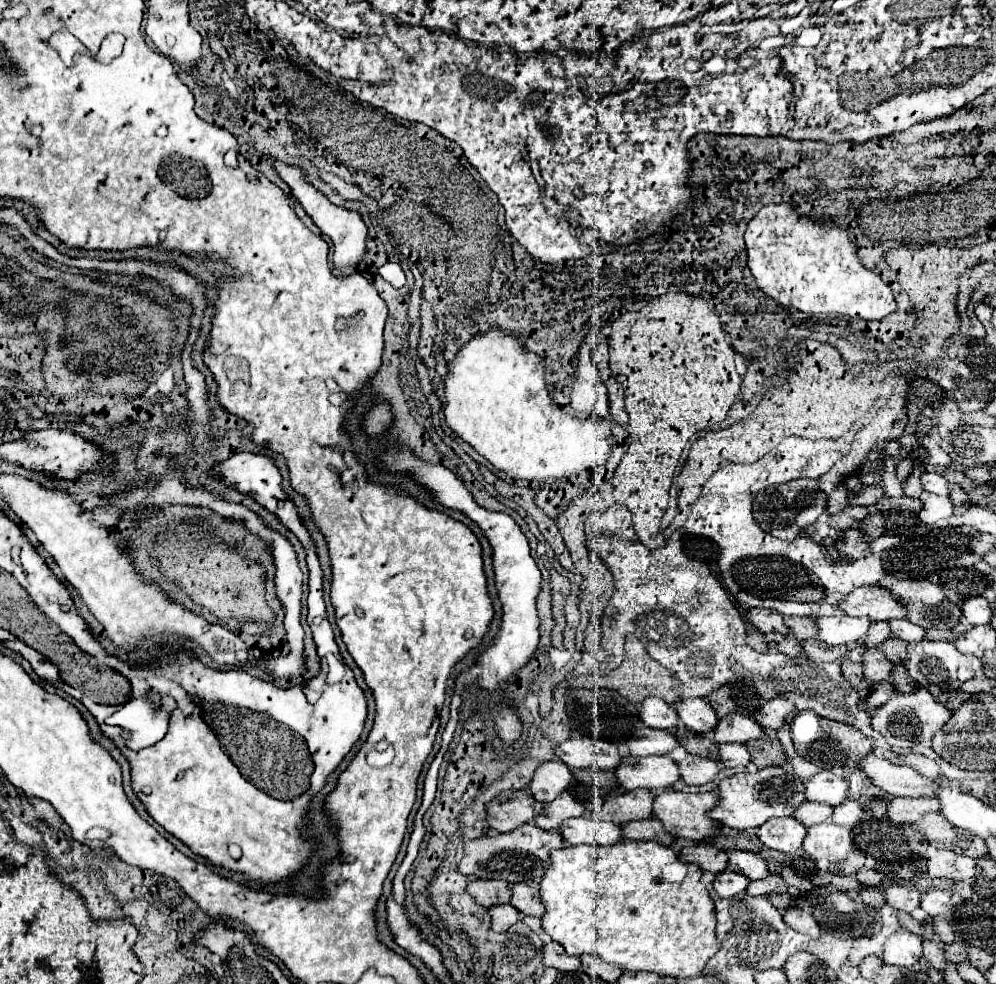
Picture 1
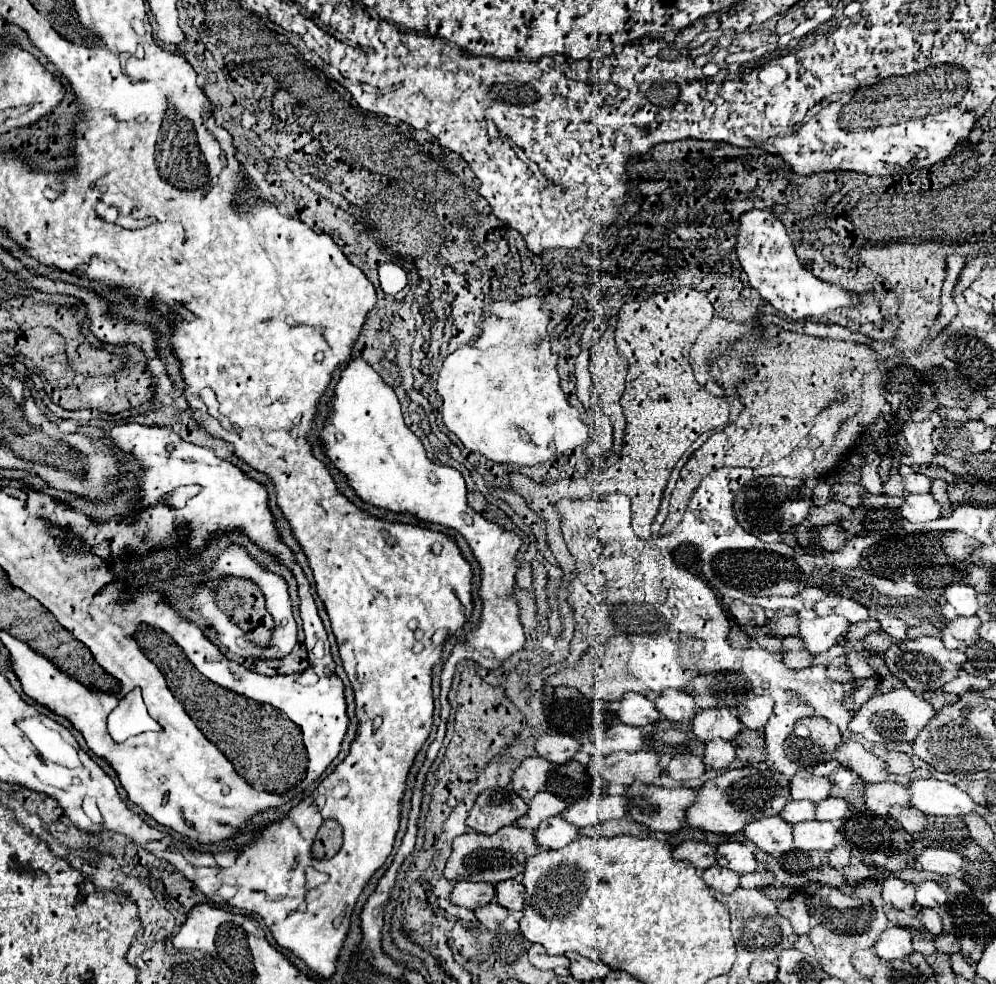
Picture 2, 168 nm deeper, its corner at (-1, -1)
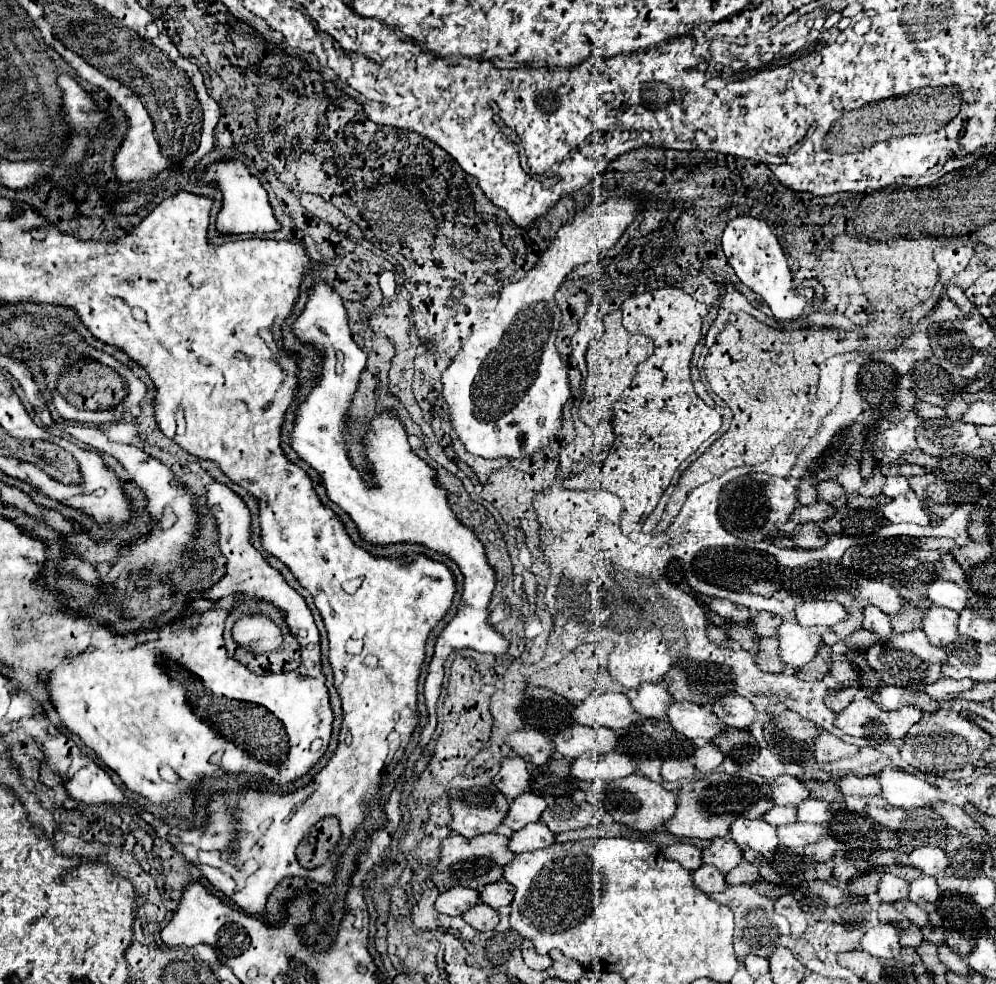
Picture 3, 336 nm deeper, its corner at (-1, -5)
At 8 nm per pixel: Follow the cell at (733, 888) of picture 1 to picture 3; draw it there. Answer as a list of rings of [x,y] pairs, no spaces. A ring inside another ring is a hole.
[[[703,864],[701,868],[697,868],[693,872],[693,882],[705,892],[705,894],[715,894],[715,892],[723,892],[727,888],[727,880],[725,876],[709,864]]]

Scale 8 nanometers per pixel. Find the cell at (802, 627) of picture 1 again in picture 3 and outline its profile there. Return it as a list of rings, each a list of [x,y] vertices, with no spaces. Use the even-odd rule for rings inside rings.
[[[759,612],[751,618],[751,622],[755,622],[755,632],[759,636],[775,636],[777,626],[781,626],[781,616],[769,614],[769,612]]]

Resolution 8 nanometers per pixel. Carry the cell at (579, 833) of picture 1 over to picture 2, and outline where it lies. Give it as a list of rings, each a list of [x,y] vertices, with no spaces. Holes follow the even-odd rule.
[[[561,816],[547,818],[535,832],[535,842],[541,848],[563,848],[579,838],[579,828],[565,822]]]

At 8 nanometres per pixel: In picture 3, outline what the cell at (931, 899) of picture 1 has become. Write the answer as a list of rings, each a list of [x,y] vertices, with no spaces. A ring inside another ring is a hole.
[[[917,878],[911,882],[911,892],[909,892],[911,902],[919,904],[919,906],[927,906],[933,904],[939,898],[939,890],[937,890],[937,882],[935,878]]]

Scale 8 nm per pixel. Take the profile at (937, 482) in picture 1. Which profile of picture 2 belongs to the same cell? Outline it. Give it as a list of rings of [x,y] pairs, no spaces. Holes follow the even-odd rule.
[[[899,468],[899,474],[903,478],[903,488],[905,492],[929,492],[931,484],[929,484],[929,478],[925,478],[923,474],[917,474],[913,470],[907,470],[907,468]]]

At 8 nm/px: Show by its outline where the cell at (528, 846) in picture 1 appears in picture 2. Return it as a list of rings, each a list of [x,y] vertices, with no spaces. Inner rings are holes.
[[[505,826],[493,836],[469,832],[461,834],[453,840],[453,852],[443,868],[443,876],[451,882],[467,880],[467,882],[489,882],[497,884],[509,878],[517,878],[523,874],[525,858],[537,854],[541,848],[535,844],[535,836],[529,830],[521,830],[517,826]]]

